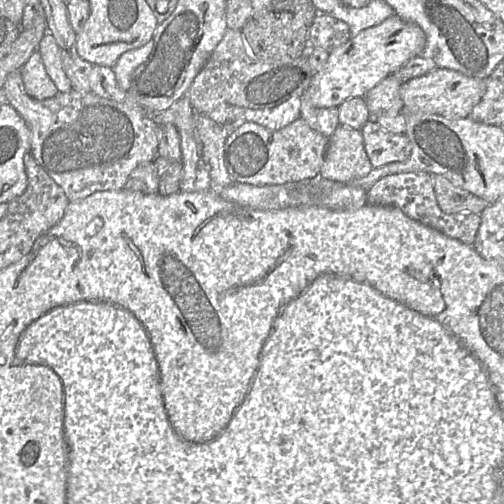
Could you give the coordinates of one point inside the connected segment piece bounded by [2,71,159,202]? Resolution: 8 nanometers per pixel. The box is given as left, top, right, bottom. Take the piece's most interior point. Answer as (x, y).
(85, 143)

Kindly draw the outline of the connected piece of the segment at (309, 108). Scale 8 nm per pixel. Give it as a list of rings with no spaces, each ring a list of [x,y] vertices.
[[[307,90],[302,95],[302,104],[300,117],[308,126],[330,137],[334,131],[340,126],[338,107],[317,108],[312,104],[310,93]]]

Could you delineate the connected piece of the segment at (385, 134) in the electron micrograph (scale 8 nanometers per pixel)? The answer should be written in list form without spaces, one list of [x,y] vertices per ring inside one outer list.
[[[371,120],[360,130],[373,168],[403,162],[410,157],[412,145],[406,134],[393,134]]]

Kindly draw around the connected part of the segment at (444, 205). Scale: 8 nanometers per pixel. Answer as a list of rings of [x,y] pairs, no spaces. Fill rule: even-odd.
[[[438,174],[431,175],[438,206],[444,213],[481,214],[489,205],[484,199],[455,186],[444,176]]]

